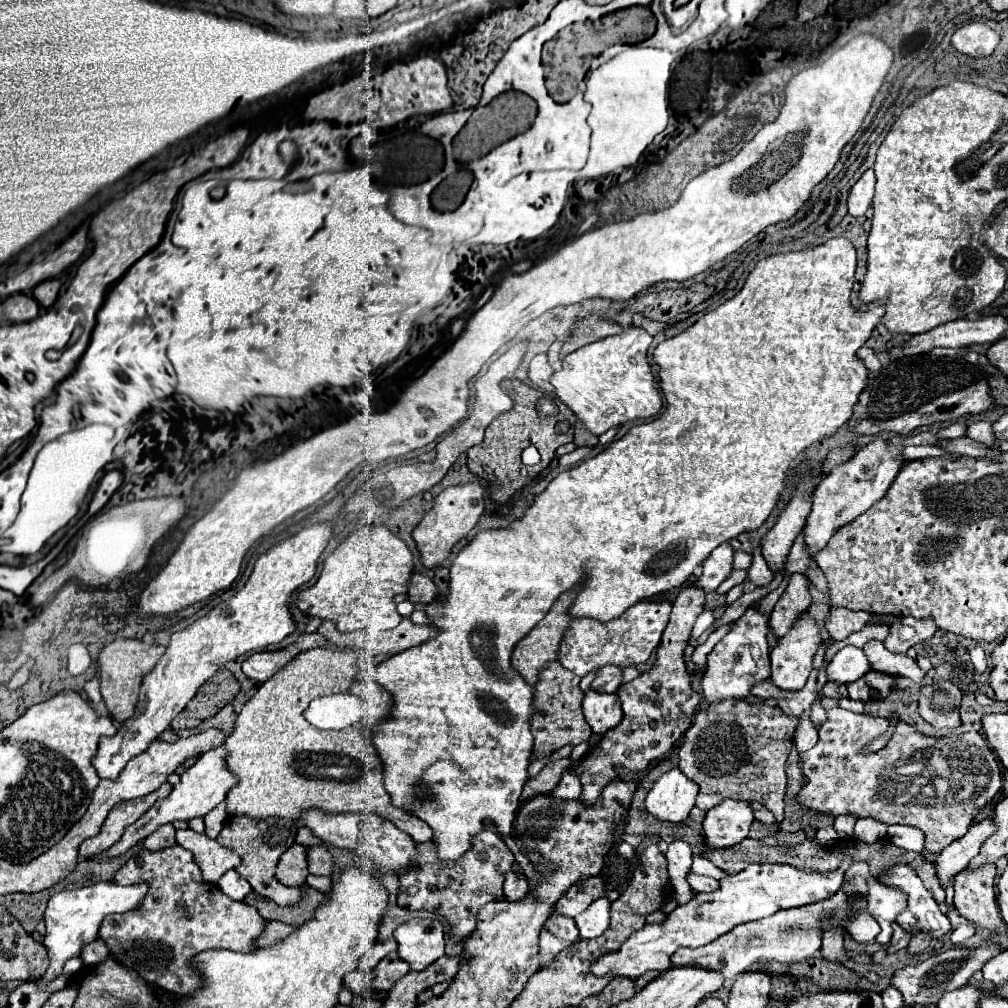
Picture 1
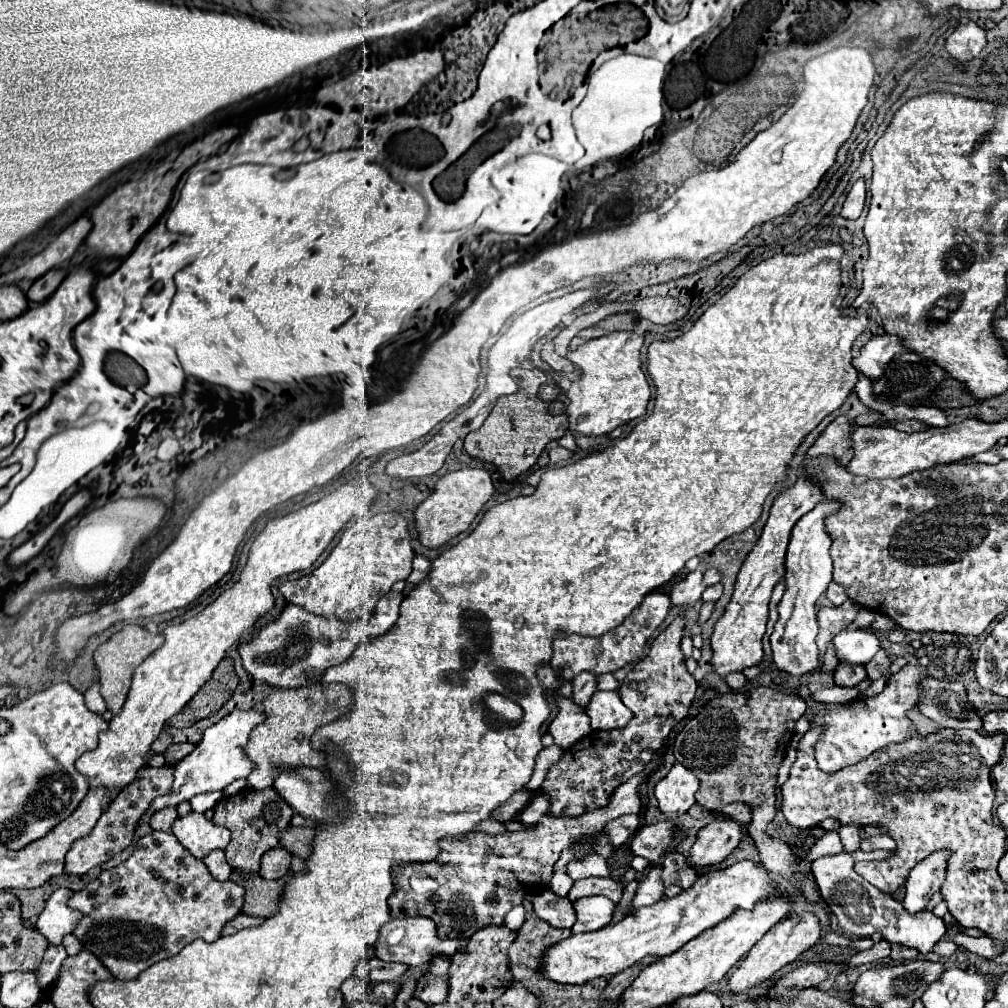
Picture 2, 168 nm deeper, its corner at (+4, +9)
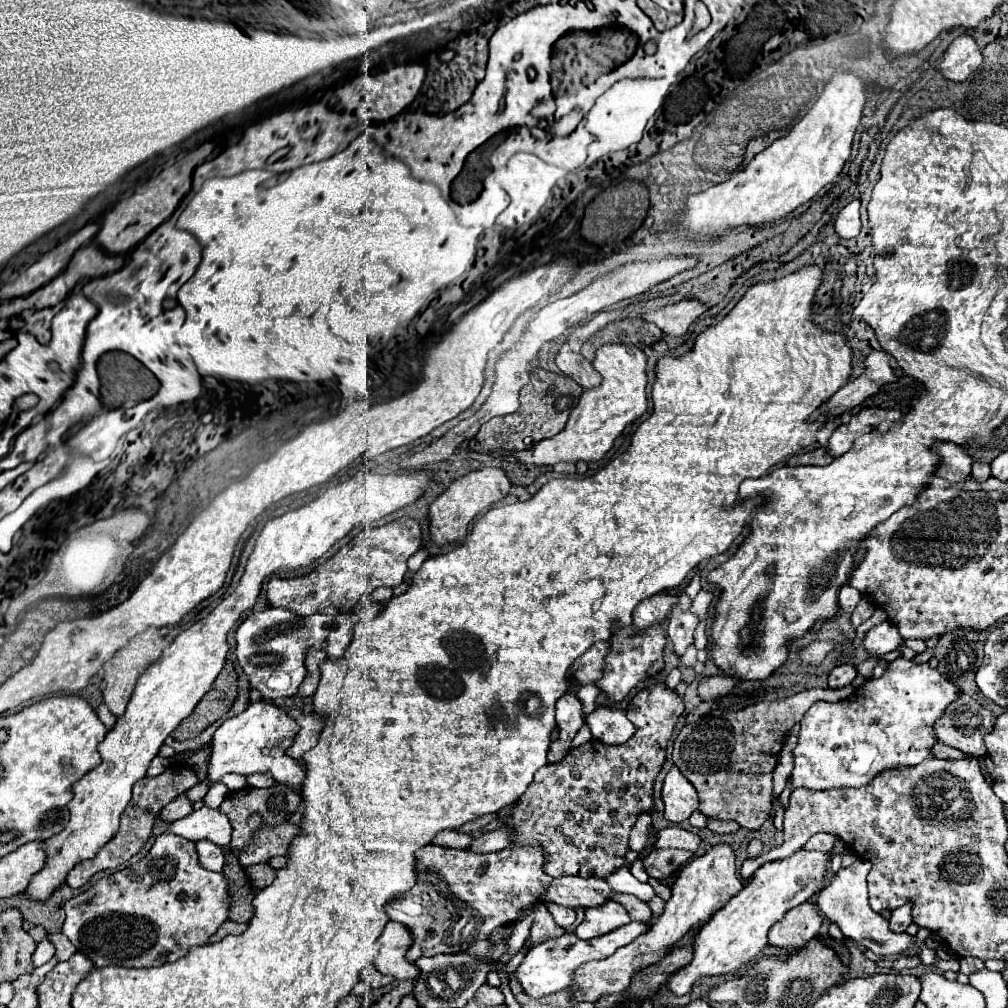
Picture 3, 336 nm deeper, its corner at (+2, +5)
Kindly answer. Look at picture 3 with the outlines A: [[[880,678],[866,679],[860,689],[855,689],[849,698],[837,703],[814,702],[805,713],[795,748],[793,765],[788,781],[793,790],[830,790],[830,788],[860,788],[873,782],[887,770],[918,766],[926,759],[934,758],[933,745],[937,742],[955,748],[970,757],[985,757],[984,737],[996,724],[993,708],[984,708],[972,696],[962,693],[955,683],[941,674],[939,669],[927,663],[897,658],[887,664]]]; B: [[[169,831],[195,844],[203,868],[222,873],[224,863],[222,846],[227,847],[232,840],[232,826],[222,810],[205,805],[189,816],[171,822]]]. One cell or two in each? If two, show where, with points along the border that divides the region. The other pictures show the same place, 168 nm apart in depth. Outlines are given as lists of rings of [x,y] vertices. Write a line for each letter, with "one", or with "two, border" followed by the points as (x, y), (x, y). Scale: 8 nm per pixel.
A: two, border (962, 693), (933, 725), (938, 741)
B: two, border (193, 842), (204, 838), (221, 847)

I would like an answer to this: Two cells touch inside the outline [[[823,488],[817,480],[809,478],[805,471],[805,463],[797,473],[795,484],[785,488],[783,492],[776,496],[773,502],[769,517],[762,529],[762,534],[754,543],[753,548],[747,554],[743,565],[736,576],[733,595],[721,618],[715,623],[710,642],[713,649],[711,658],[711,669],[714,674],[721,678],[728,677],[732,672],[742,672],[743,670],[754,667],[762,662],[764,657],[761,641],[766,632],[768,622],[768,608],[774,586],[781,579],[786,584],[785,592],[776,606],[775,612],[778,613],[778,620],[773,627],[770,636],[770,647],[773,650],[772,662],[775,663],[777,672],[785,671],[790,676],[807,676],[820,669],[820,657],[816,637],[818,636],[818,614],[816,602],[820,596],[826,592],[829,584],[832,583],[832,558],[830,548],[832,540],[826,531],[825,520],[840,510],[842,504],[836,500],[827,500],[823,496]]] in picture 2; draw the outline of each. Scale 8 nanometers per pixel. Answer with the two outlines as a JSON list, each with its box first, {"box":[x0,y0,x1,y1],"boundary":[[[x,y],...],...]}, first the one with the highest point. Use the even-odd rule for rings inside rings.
[{"box":[710,463,824,679],"boundary":[[[804,463],[798,470],[795,484],[785,488],[776,496],[761,536],[754,543],[737,573],[731,600],[714,626],[710,639],[713,649],[711,669],[717,676],[725,679],[732,672],[743,673],[743,670],[762,662],[764,655],[761,641],[766,632],[765,625],[769,617],[770,598],[774,586],[784,579],[785,559],[791,532],[797,521],[813,510],[817,503],[824,498],[823,495],[821,484],[807,476]]]},{"box":[770,498,842,676],"boundary":[[[823,498],[813,510],[805,514],[791,532],[785,559],[785,592],[776,606],[778,620],[770,636],[773,650],[772,662],[777,672],[785,671],[790,676],[807,676],[820,669],[820,657],[816,637],[818,636],[818,614],[816,602],[832,583],[832,558],[830,548],[832,540],[826,531],[825,520],[840,510],[842,504],[836,500]]]}]

